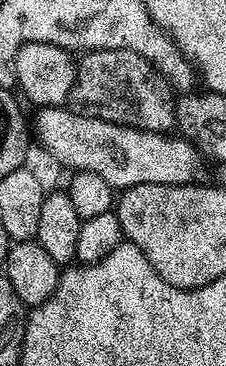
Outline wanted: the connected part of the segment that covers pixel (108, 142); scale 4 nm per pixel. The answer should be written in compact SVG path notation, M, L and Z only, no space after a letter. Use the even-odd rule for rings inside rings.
M41 107L36 110L37 113L37 129L35 125L35 135L41 139L41 145L58 161L61 165L66 165L69 171L95 171L95 175L100 175L103 179L107 179L107 183L113 185L114 190L124 191L135 187L136 185L142 185L143 183L159 183L160 185L191 185L198 180L197 177L201 173L201 159L203 159L203 153L196 145L191 141L186 141L184 137L180 135L170 135L169 133L152 133L146 129L132 129L126 125L116 125L115 123L107 123L103 119L91 119L90 117L84 117L78 113L74 113L72 109L68 107Z

